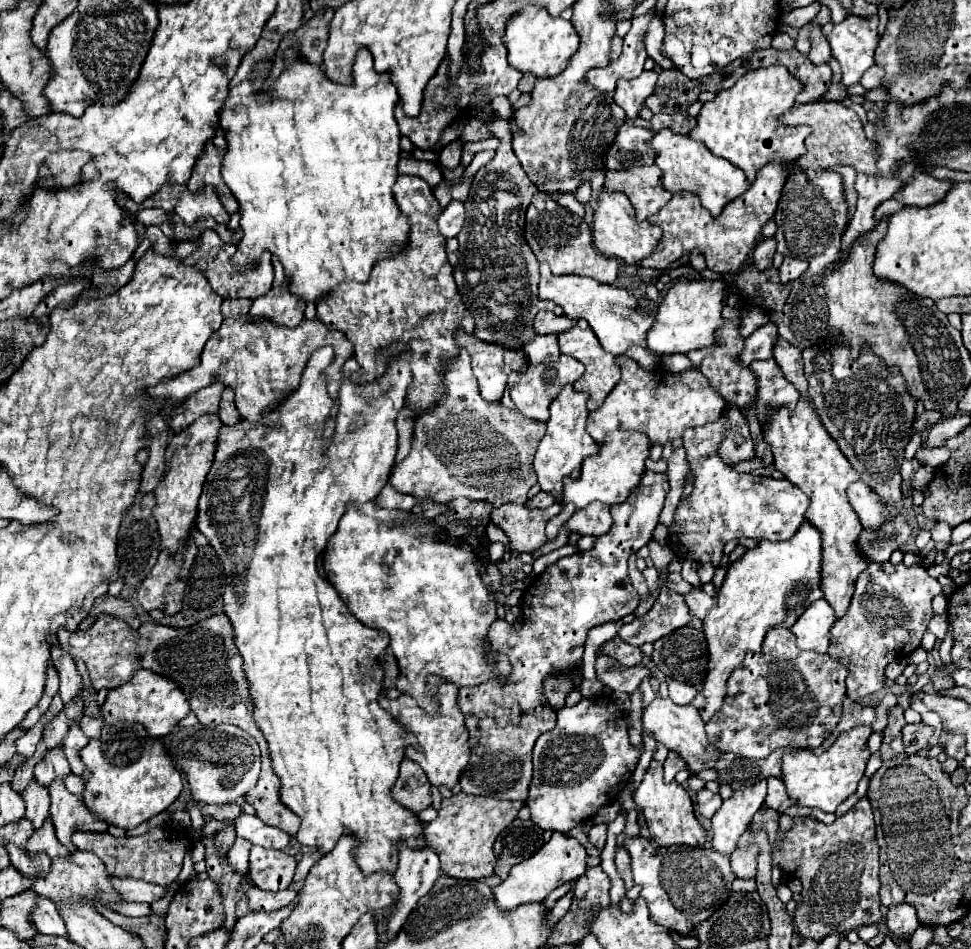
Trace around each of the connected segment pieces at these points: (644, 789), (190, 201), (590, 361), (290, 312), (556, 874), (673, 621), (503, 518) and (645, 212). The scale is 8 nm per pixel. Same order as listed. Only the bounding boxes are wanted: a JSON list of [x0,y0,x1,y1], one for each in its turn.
[[634,760,708,848],[116,186,230,224],[558,320,620,410],[250,258,306,328],[494,832,588,910],[618,588,692,657],[492,504,562,552],[604,164,672,220]]

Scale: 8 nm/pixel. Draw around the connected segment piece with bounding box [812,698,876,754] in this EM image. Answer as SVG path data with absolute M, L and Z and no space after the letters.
M850 698L844 700L844 704L842 704L842 714L844 714L844 716L842 716L842 720L838 722L836 730L832 732L832 736L826 738L826 742L820 744L818 748L812 748L814 754L822 754L824 748L826 748L830 742L834 742L834 738L836 738L840 732L850 730L850 728L854 728L856 724L872 724L874 718L876 718L874 706L858 706L858 704L856 704L854 700L850 700Z

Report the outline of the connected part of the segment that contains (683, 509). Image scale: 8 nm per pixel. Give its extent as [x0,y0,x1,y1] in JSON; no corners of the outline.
[668,416,808,568]

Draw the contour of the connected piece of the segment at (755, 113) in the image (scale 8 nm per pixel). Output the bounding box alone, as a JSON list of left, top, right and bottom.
[690,64,810,182]

